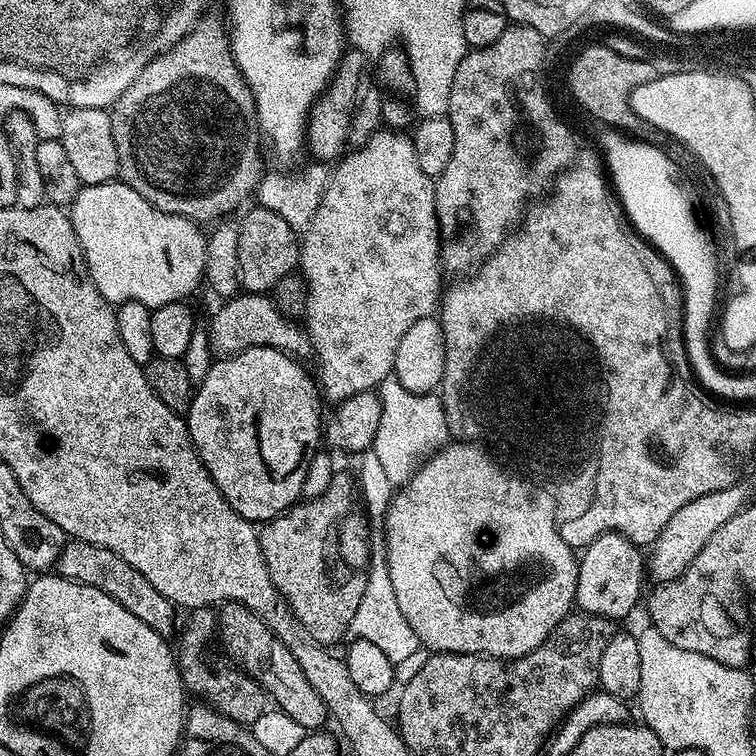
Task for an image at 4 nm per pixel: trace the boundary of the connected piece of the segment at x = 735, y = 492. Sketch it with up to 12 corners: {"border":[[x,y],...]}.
{"border":[[737,482],[686,502],[646,560],[669,584],[750,497]]}

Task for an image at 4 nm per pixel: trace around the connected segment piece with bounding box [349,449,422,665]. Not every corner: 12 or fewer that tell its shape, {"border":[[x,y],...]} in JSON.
{"border":[[376,452],[356,480],[371,558],[349,633],[395,665],[422,646],[389,574],[384,520],[396,487]]}

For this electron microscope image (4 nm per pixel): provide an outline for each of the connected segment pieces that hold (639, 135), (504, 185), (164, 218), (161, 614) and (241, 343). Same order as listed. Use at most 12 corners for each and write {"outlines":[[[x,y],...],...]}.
{"outlines":[[[603,42],[568,68],[572,96],[604,126],[660,148],[700,188],[712,175],[683,142],[658,132],[630,94],[658,73],[651,59]],[[545,37],[465,52],[434,180],[445,273],[468,274],[577,155]],[[128,184],[81,187],[70,215],[113,305],[184,302],[201,225]],[[69,539],[54,568],[94,586],[159,636],[172,603],[109,548]],[[237,294],[206,325],[213,357],[273,348],[311,339],[271,295]]]}

